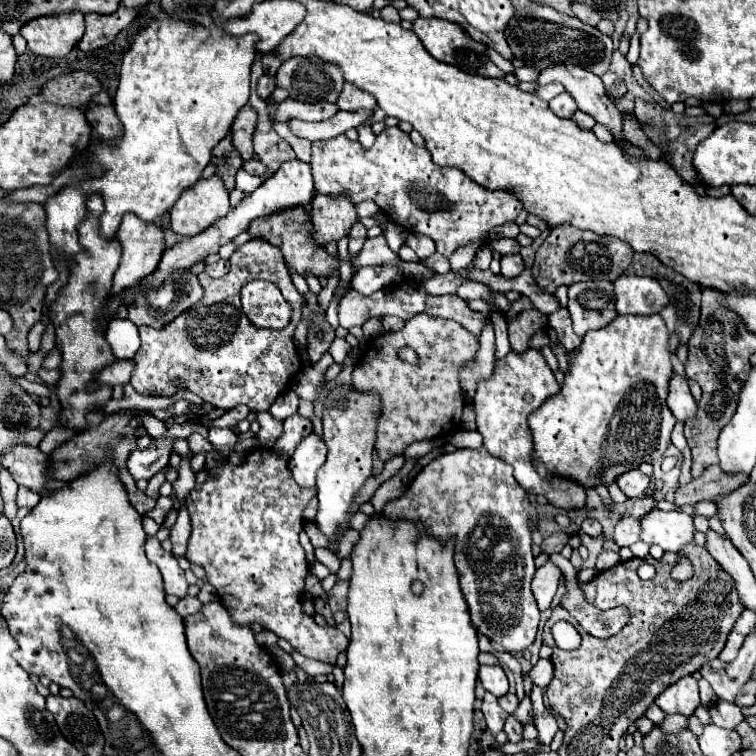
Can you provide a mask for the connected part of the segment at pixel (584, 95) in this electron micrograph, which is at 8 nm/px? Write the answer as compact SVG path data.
M547 67L539 75L539 85L547 85L551 81L559 81L565 85L567 93L577 101L579 109L593 115L597 123L603 123L613 129L615 141L623 141L621 137L621 111L613 105L613 101L605 95L603 81L597 75L591 75L583 67Z

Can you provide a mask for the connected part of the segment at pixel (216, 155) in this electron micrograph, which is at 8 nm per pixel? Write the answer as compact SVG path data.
M227 135L219 145L213 149L213 165L217 165L217 175L225 181L225 187L231 191L235 189L235 173L241 169L243 159L231 145L231 137Z

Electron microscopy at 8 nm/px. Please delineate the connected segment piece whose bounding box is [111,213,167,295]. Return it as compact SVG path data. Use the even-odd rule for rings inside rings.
M127 213L123 217L123 223L121 223L119 231L117 231L117 239L123 245L123 255L121 255L119 269L115 271L115 277L113 277L113 289L111 289L113 295L121 293L127 287L137 287L147 275L151 275L157 269L157 265L161 261L161 255L167 249L163 229L159 225L153 225L153 223L143 223L133 213Z

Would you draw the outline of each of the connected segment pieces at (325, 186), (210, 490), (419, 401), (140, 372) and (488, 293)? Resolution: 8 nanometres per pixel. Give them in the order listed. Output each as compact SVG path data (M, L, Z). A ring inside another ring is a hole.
M385 127L385 129L377 135L377 139L375 139L375 143L373 143L371 149L363 149L359 141L351 141L351 139L347 139L345 135L339 135L339 137L331 139L331 141L315 141L313 147L311 147L311 169L313 169L315 189L317 189L319 193L329 195L329 197L347 195L355 205L361 203L361 201L365 201L365 199L373 199L373 201L379 205L379 209L387 215L389 221L395 221L397 225L403 225L407 231L423 233L423 235L431 237L431 239L435 241L435 245L437 245L437 253L441 253L441 255L445 255L445 257L451 257L455 249L459 249L459 247L463 247L463 245L467 245L467 243L471 243L471 241L481 241L481 239L487 235L489 229L493 229L493 227L497 227L497 225L503 225L503 223L507 223L507 221L515 221L517 215L523 211L523 207L521 207L521 203L519 203L519 199L517 199L515 195L511 195L511 193L507 193L507 191L489 191L489 189L483 189L483 187L477 185L473 179L469 179L467 175L463 175L463 171L457 171L457 169L453 169L453 167L439 167L439 165L435 165L435 163L431 161L431 153L429 153L425 147L415 147L415 145L411 143L411 139L409 139L409 133L403 133L399 127Z
M261 447L249 451L239 465L223 461L221 465L207 469L207 481L201 487L195 485L185 497L185 509L191 517L191 537L185 559L205 569L207 581L215 587L219 599L225 603L233 623L241 627L259 623L263 629L269 629L277 637L289 641L293 649L301 655L335 665L337 655L347 649L349 639L337 627L317 625L313 617L303 611L301 605L309 565L305 559L305 551L299 543L299 533L303 531L305 523L303 509L313 499L313 495L317 495L317 489L299 487L295 479L291 479L287 463L289 455L279 455L279 451Z
M427 313L415 315L413 319L409 319L405 323L403 329L379 335L369 343L365 355L353 369L353 385L361 391L375 389L375 391L379 391L379 395L383 399L383 413L379 417L377 443L375 443L375 451L381 461L387 461L393 455L401 455L415 441L433 439L441 433L449 433L449 431L461 427L463 393L461 393L461 385L459 385L459 369L469 359L475 357L477 349L479 349L479 339L475 335L471 335L465 327L461 327L459 323L455 323L451 319L441 319L441 317L433 317ZM403 347L411 347L417 353L417 357L419 357L417 365L409 365L403 359L399 359L399 351Z
M251 239L245 245L241 245L233 257L231 257L231 269L227 275L213 279L207 273L199 273L199 281L205 289L203 299L193 307L187 309L179 319L173 319L163 331L151 329L151 327L139 327L139 337L141 337L141 347L135 353L135 371L131 375L131 385L135 391L143 395L159 393L159 395L173 395L177 393L175 381L183 381L187 391L193 391L205 403L219 407L219 409L233 409L237 405L247 405L251 411L267 411L273 401L289 387L291 375L297 375L301 371L301 359L297 355L295 343L293 343L293 331L297 323L301 321L301 293L295 289L289 269L285 265L283 255L277 251L277 247L271 247L263 239ZM253 279L265 279L275 283L281 293L285 293L287 303L291 305L291 321L285 329L273 331L273 329L257 329L247 315L241 309L239 301L239 291L245 283Z
M465 281L459 289L457 289L457 295L463 299L463 301L473 301L473 299L483 299L487 301L491 307L495 305L495 291L491 291L485 283L479 283L479 281Z

